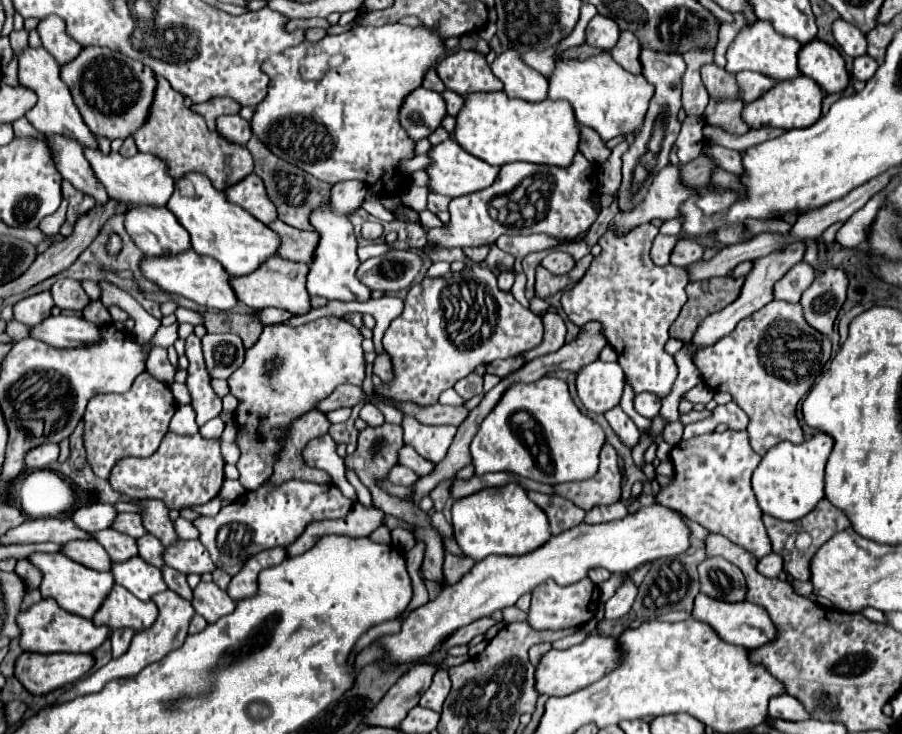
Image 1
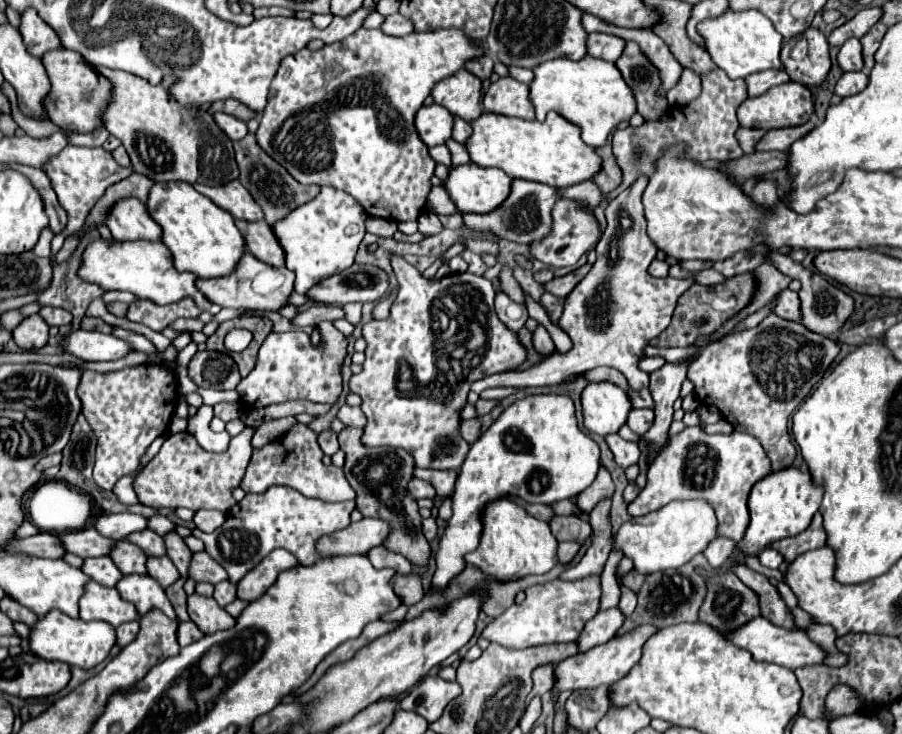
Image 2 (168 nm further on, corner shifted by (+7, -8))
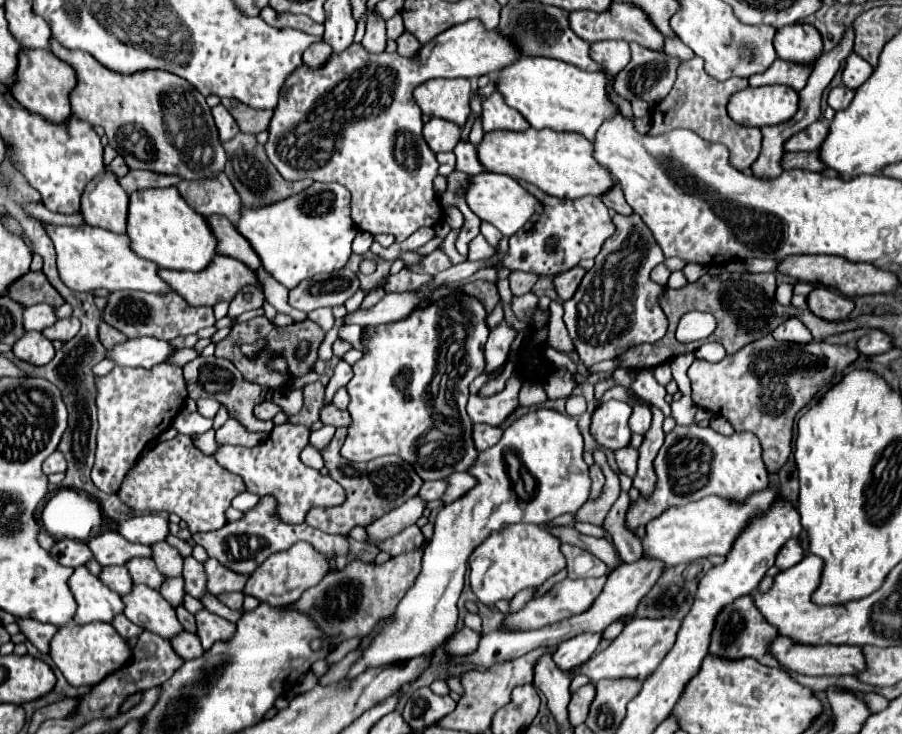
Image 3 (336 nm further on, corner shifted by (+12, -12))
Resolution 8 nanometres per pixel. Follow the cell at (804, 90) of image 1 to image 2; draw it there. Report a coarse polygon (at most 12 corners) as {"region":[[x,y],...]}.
{"region":[[782,83],[746,99],[748,129],[798,127],[814,113],[812,91]]}

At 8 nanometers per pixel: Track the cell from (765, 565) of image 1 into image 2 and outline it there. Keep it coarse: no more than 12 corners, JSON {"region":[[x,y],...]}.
{"region":[[764,549],[758,555],[760,563],[778,569],[784,563],[782,555],[774,549]]}

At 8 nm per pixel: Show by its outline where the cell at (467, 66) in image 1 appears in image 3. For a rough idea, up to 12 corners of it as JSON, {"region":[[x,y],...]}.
{"region":[[431,79],[413,99],[425,115],[465,125],[469,79]]}

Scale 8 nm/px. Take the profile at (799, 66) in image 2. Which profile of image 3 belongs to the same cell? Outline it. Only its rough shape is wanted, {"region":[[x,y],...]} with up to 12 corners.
{"region":[[807,23],[777,29],[777,57],[811,63],[823,53]]}

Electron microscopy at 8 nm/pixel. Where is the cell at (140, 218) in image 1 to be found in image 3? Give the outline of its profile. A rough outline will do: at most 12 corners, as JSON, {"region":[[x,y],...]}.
{"region":[[111,169],[81,195],[85,223],[125,233],[129,195]]}

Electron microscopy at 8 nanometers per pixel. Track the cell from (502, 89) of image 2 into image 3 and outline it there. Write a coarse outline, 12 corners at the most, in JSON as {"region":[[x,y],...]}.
{"region":[[499,93],[483,101],[483,133],[529,123]]}

